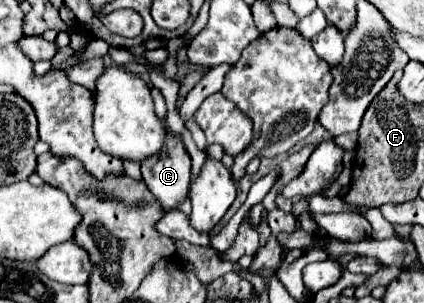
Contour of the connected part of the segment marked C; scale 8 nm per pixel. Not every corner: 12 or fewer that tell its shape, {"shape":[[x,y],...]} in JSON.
{"shape":[[166,128],[158,156],[142,160],[142,180],[164,210],[188,196],[190,156]]}

